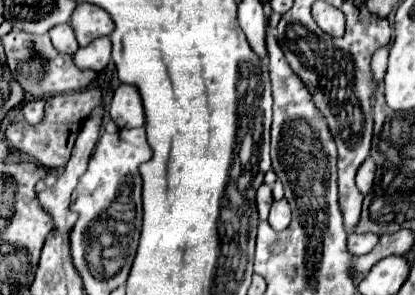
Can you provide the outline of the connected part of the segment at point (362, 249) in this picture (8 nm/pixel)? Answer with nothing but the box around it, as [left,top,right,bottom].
[347,232,379,256]

